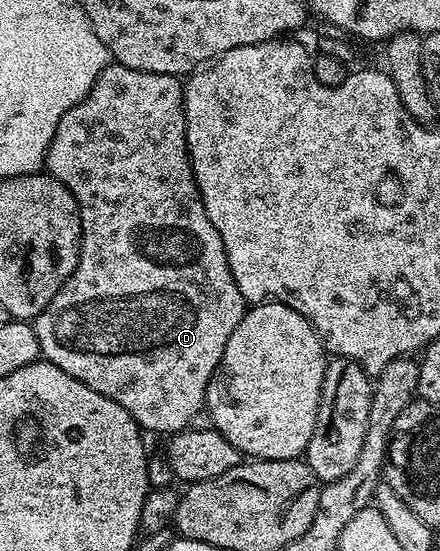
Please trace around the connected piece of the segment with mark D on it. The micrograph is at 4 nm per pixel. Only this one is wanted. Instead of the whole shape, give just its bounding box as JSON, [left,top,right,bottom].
[32,63,248,437]

